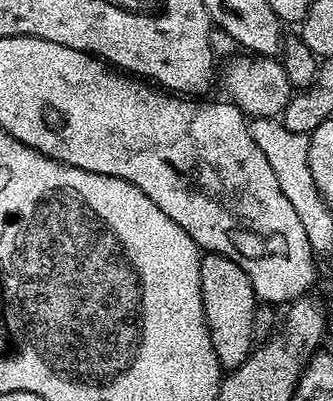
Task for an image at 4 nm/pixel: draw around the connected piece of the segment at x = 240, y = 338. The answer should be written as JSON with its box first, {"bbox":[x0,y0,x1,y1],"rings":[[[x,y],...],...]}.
{"bbox":[200,253,258,372],"rings":[[[205,253],[200,260],[200,283],[202,284],[202,308],[221,367],[231,372],[239,368],[254,349],[252,325],[256,322],[258,299],[246,272],[221,254]]]}

